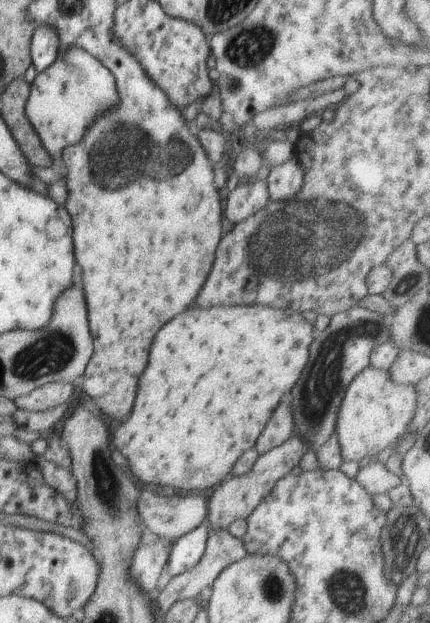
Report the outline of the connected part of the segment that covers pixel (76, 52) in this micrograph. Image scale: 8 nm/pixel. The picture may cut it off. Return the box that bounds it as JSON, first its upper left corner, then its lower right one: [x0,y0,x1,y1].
[25,46,120,163]

